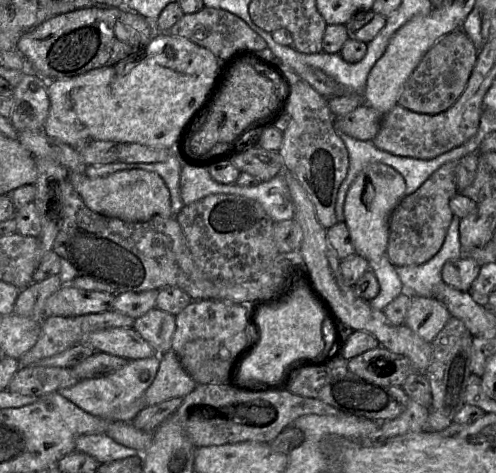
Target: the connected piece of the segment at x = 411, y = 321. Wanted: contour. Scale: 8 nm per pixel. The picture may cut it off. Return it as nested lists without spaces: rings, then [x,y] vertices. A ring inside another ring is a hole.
[[[412,295],[405,325],[431,343],[450,318],[448,309],[433,297]]]

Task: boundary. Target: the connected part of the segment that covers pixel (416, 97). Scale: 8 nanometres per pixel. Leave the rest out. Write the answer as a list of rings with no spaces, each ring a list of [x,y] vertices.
[[[461,29],[440,38],[424,55],[419,65],[405,82],[397,105],[420,114],[434,115],[450,108],[464,92],[478,52]]]

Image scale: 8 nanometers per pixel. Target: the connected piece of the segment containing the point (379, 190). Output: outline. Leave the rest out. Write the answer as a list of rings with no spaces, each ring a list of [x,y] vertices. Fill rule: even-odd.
[[[374,162],[365,166],[357,175],[344,204],[344,220],[355,247],[355,253],[369,262],[378,261],[386,254],[391,213],[406,196],[406,182],[394,168]]]

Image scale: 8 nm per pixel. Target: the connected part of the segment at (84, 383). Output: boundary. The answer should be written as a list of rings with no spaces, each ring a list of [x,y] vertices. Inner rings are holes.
[[[155,355],[145,359],[129,360],[127,365],[110,374],[96,378],[81,379],[75,385],[68,388],[59,389],[58,392],[79,408],[93,416],[101,417],[109,421],[132,422],[142,409],[148,407],[146,406],[144,394],[157,374],[159,363],[160,355]],[[143,371],[148,371],[149,373],[149,378],[145,381],[140,379],[140,374]]]

